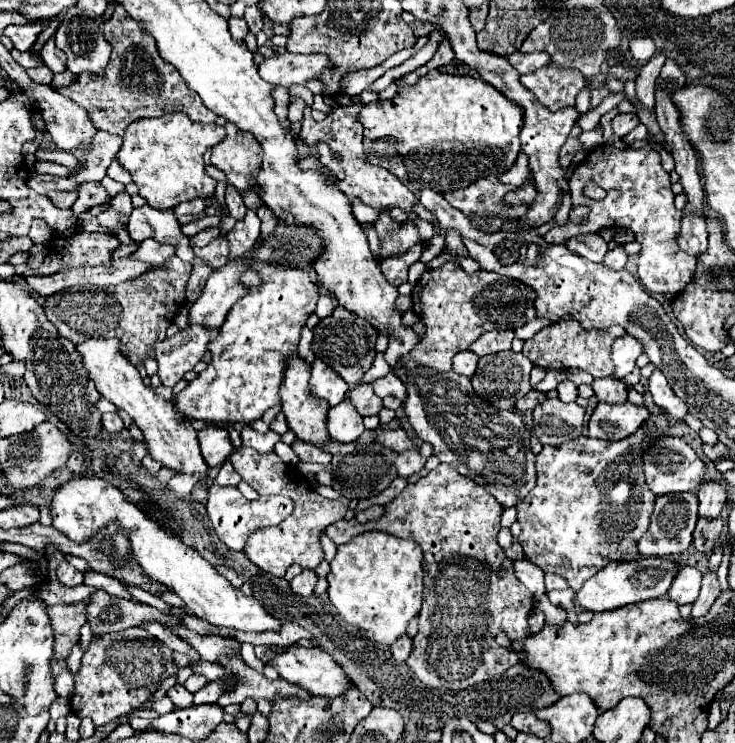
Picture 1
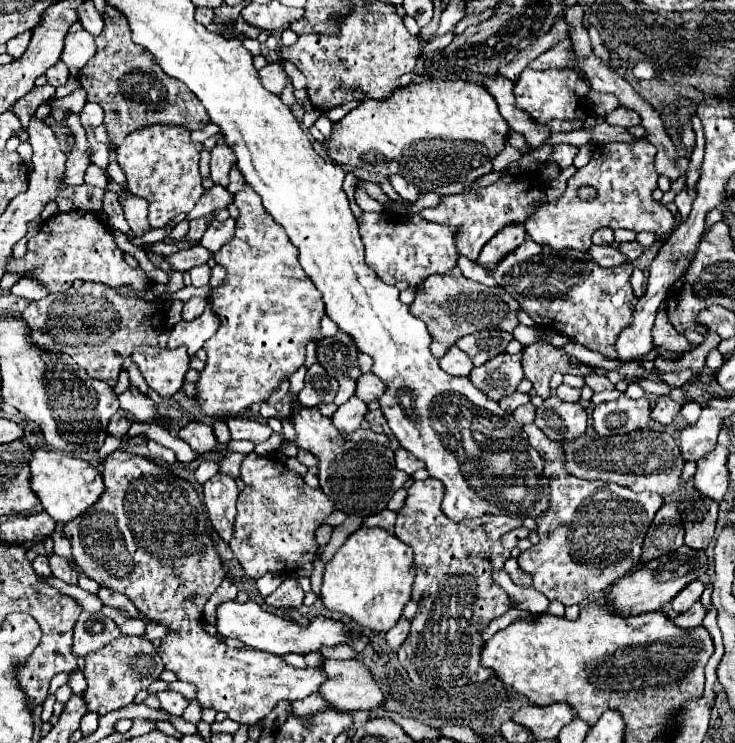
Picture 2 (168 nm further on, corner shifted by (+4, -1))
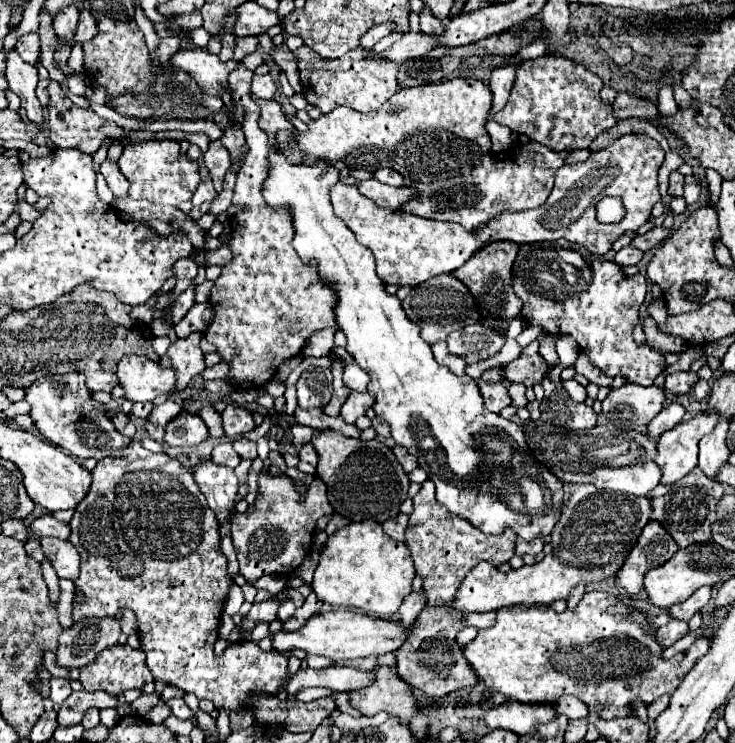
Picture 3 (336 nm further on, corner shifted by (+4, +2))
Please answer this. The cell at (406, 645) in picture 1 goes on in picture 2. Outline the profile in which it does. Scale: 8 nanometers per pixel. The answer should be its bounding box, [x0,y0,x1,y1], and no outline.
[385,617,409,651]

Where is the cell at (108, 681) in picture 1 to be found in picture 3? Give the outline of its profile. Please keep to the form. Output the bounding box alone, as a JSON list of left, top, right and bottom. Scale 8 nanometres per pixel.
[81,646,155,694]

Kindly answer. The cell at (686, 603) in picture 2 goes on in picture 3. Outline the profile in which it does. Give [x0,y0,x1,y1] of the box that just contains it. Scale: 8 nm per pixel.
[669,586,711,622]

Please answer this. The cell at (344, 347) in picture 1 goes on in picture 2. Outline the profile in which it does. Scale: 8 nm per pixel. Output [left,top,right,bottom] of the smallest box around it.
[317,331,361,405]

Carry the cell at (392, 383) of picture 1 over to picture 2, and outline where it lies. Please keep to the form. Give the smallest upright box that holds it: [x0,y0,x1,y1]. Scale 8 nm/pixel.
[355,373,387,403]

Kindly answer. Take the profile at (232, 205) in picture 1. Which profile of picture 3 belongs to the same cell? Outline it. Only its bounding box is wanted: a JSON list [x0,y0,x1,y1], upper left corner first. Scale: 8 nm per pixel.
[191,166,217,206]

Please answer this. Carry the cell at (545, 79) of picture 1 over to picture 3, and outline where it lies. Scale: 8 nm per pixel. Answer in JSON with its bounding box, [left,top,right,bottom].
[493,54,617,152]

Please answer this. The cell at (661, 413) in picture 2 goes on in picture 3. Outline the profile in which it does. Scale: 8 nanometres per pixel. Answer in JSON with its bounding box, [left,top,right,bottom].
[647,402,685,440]

